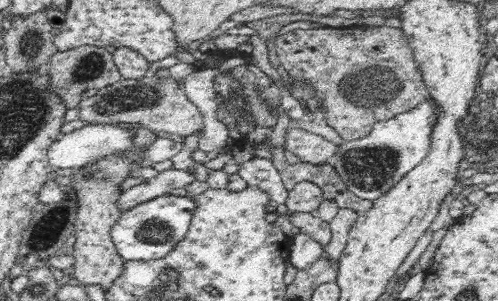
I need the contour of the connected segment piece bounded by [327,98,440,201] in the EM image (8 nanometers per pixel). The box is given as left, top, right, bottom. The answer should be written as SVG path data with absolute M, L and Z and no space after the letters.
M427 98L412 110L380 120L366 136L343 141L327 162L334 166L354 196L375 201L426 158L431 147L433 126L437 123L438 107Z

